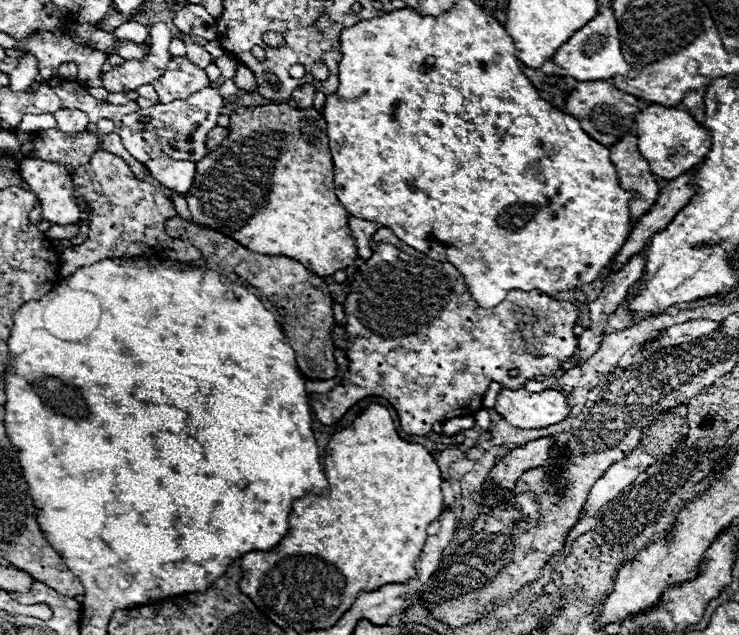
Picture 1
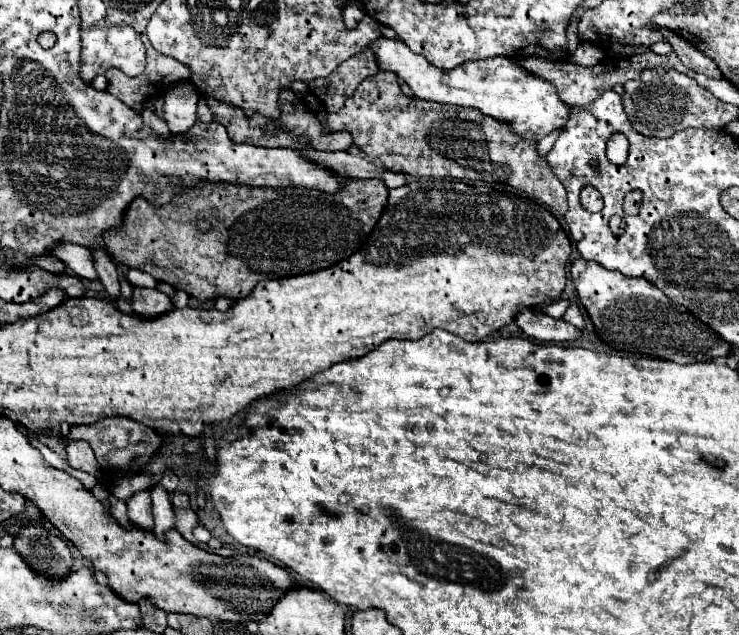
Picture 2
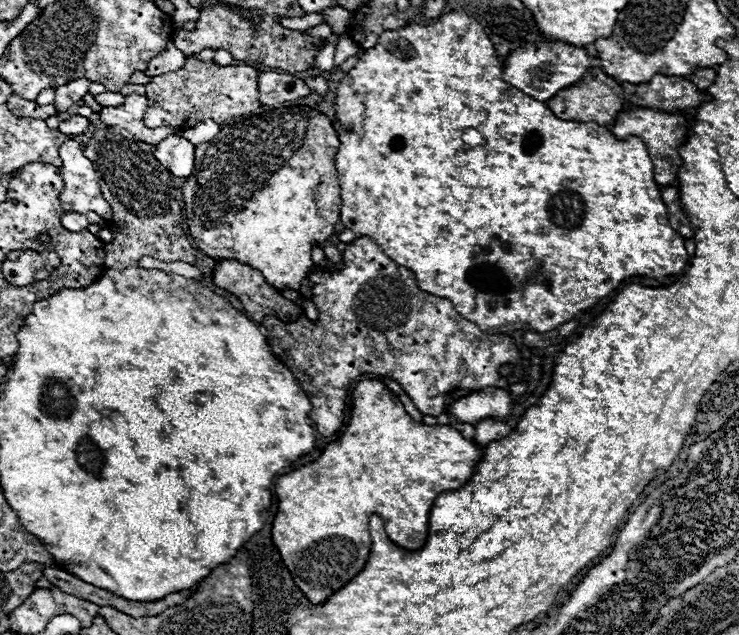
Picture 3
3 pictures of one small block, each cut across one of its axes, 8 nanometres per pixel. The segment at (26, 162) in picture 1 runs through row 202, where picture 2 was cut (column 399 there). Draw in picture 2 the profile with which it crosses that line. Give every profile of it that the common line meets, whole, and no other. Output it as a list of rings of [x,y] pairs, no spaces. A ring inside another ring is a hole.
[[[380,36],[378,40],[374,40],[374,44],[370,44],[370,48],[376,54],[380,70],[398,74],[410,86],[416,98],[432,100],[440,104],[476,108],[482,114],[492,116],[494,120],[502,120],[510,124],[510,128],[524,140],[528,138],[540,140],[548,136],[552,130],[562,128],[572,110],[572,106],[560,102],[556,88],[550,82],[518,68],[512,58],[494,56],[486,60],[464,62],[458,68],[448,72],[432,66],[420,54],[414,54],[402,40],[390,40]]]

